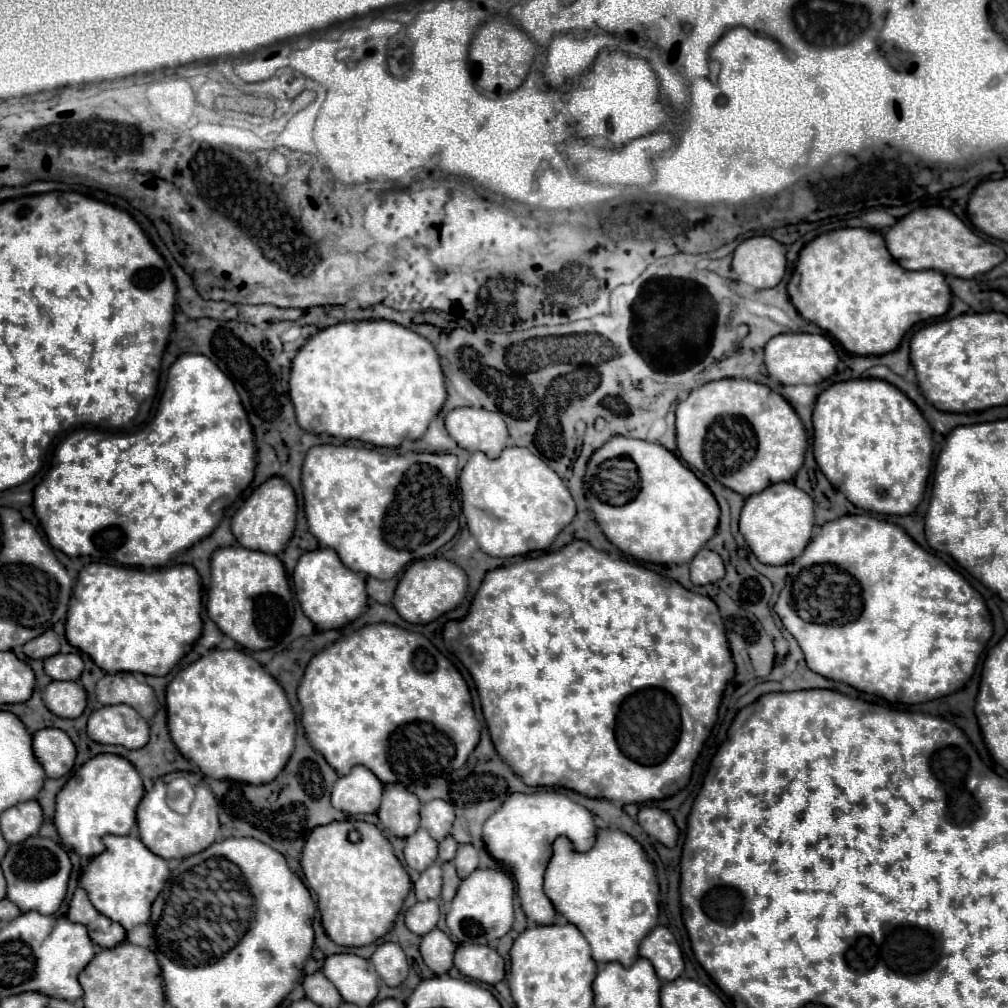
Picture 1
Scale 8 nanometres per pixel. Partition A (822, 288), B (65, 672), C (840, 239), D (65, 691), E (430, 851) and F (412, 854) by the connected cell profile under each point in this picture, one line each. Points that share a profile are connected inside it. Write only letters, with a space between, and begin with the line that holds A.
A C
B
D
E F

